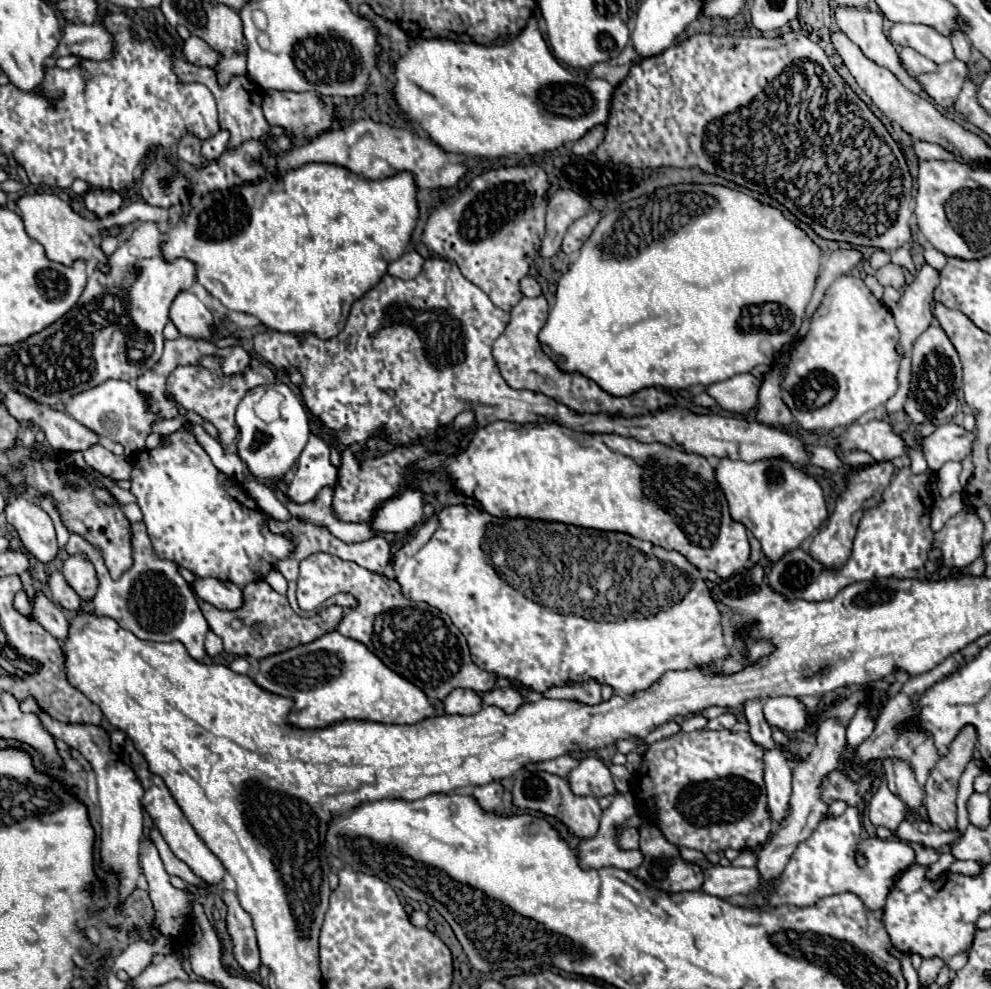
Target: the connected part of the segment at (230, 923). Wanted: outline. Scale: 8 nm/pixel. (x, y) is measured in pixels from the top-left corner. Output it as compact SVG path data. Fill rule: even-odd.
M229 890L223 892L223 902L227 904L227 932L233 940L233 952L239 966L247 972L253 972L261 966L259 948L255 940L255 930L251 924L251 916L241 908L237 896Z

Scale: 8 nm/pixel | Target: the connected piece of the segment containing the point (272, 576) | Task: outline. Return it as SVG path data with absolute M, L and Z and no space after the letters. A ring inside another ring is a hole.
M275 568L265 576L265 582L279 594L285 594L287 592L287 580L281 576L281 572L277 572Z

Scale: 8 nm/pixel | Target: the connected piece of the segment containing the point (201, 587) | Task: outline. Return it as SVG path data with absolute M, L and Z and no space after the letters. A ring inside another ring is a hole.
M199 578L193 588L199 598L211 602L219 610L239 610L243 606L243 592L233 582L221 582L217 578Z

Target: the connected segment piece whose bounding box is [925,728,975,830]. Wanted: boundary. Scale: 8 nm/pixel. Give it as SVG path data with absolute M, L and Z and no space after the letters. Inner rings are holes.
M963 728L961 734L955 738L955 742L951 744L951 750L947 756L939 758L939 762L935 764L933 772L929 774L929 780L925 784L925 808L929 814L929 820L939 824L943 830L951 830L957 824L957 808L955 808L955 800L957 800L957 788L959 788L959 778L967 766L967 762L971 760L975 748L975 728Z

